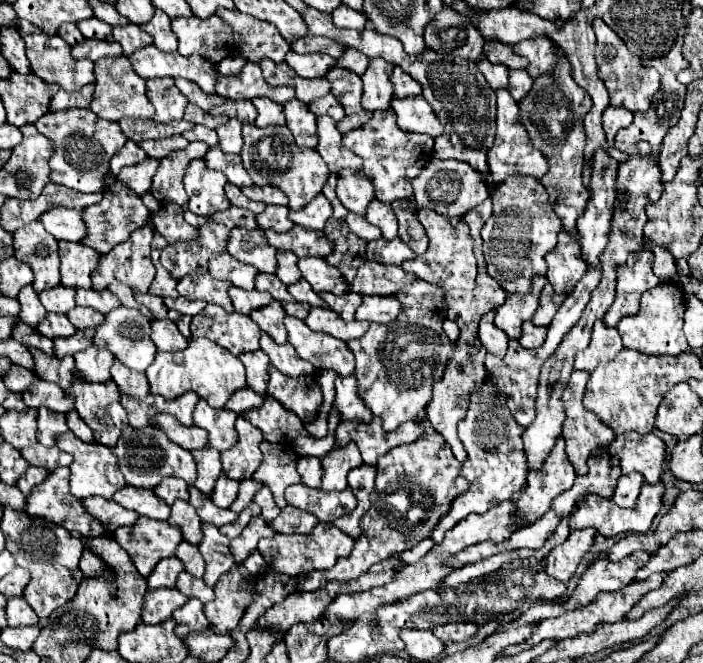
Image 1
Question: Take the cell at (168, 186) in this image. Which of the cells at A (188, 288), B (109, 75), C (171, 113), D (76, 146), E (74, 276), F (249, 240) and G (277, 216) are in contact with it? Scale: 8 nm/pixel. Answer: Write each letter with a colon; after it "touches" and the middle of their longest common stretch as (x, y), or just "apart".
A: apart
B: apart
C: apart
D: apart
E: apart
F: apart
G: apart

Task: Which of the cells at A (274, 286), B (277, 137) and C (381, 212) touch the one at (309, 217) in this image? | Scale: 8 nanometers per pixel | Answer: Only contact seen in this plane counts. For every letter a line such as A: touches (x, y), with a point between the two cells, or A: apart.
A: apart
B: touches (306, 204)
C: apart

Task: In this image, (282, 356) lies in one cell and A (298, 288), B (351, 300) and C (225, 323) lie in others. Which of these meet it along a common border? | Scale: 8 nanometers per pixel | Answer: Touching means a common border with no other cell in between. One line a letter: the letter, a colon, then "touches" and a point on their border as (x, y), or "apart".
A: apart
B: apart
C: touches (259, 340)

